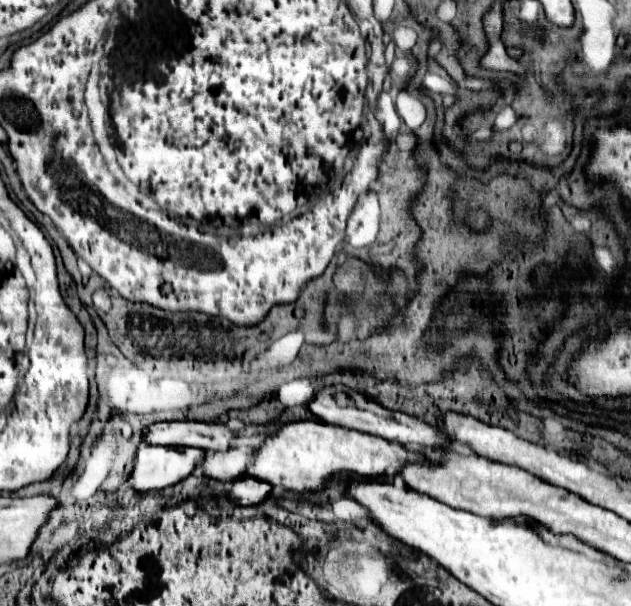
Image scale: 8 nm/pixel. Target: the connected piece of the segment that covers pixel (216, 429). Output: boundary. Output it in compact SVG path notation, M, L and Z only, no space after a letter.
M158 422L144 428L142 438L152 446L194 446L200 450L228 450L232 430L202 422Z

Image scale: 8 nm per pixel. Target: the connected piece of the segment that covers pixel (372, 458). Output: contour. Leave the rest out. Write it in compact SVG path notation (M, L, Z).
M300 420L300 422L288 422L288 424L282 424L278 426L276 434L272 436L266 436L256 448L254 448L254 454L248 462L248 468L246 468L246 476L252 476L252 478L258 478L258 480L264 480L272 486L282 486L286 490L294 490L294 492L304 492L304 490L320 490L324 486L324 480L328 476L340 476L340 474L352 474L352 476L380 476L380 474L396 474L400 470L400 466L404 462L410 462L410 460L416 460L420 458L420 454L414 454L414 452L408 452L406 448L398 446L398 444L392 444L384 438L378 438L378 436L370 436L370 434L364 434L364 432L358 432L358 430L350 430L350 428L342 428L342 426L336 426L336 424L324 424L320 420Z

